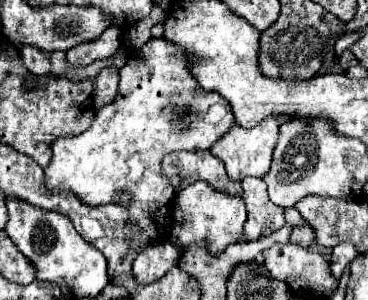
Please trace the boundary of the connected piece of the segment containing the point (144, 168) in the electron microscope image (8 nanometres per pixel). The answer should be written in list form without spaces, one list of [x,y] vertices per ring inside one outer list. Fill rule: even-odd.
[[[162,38],[146,42],[146,46],[142,46],[118,74],[118,96],[114,102],[96,108],[92,126],[84,134],[62,136],[52,142],[52,160],[44,168],[44,184],[50,192],[60,192],[62,188],[72,190],[72,194],[88,206],[118,204],[116,194],[120,194],[120,188],[128,188],[130,202],[126,204],[126,210],[130,214],[128,224],[132,228],[128,246],[142,252],[164,236],[166,206],[170,204],[170,198],[174,198],[174,190],[170,190],[168,184],[158,184],[162,156],[174,151],[210,149],[218,138],[222,138],[222,134],[226,134],[226,130],[230,130],[234,114],[230,104],[218,92],[206,92],[198,86],[194,76],[188,74],[186,54],[182,54],[182,50],[174,50],[174,46]]]

